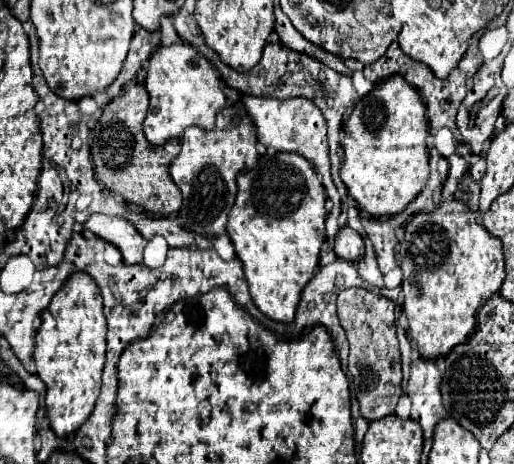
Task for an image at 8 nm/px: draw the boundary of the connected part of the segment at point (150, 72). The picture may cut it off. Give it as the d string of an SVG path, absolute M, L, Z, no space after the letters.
M177 40L169 46L159 46L151 54L147 60L145 88L149 92L149 112L143 122L143 130L151 144L163 144L171 138L181 138L187 126L211 130L215 126L215 114L227 102L223 90L219 88L219 78L207 58L183 40Z

